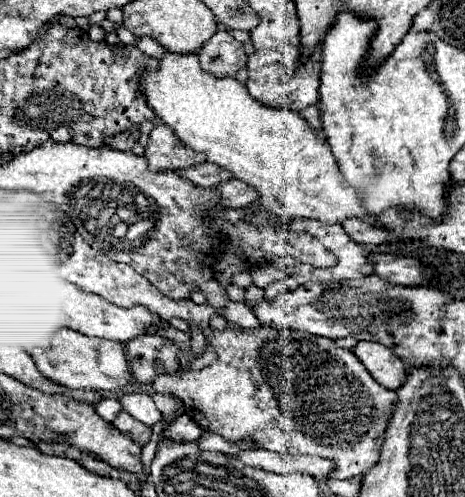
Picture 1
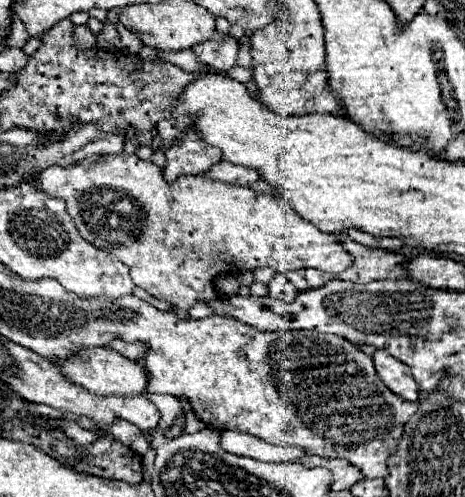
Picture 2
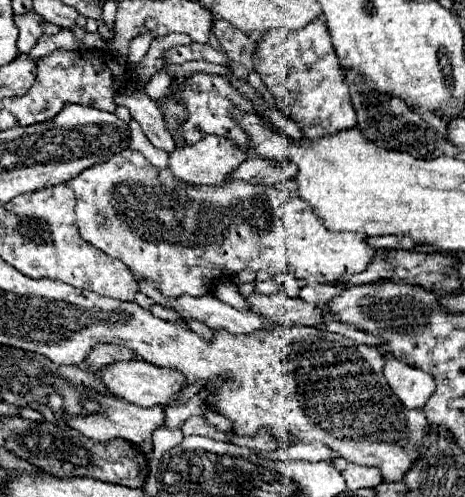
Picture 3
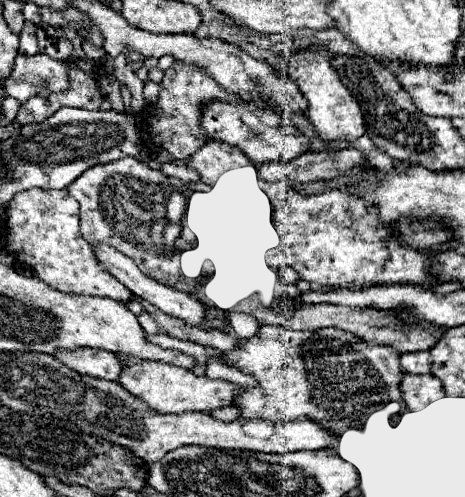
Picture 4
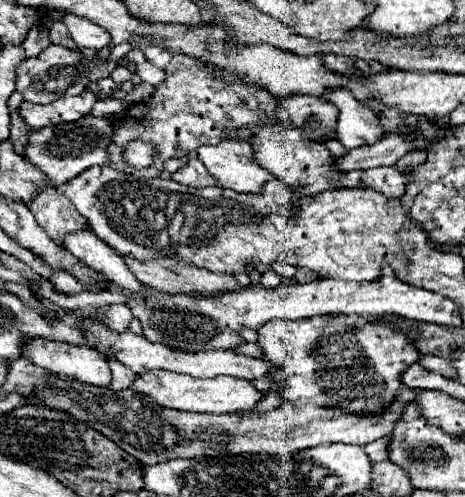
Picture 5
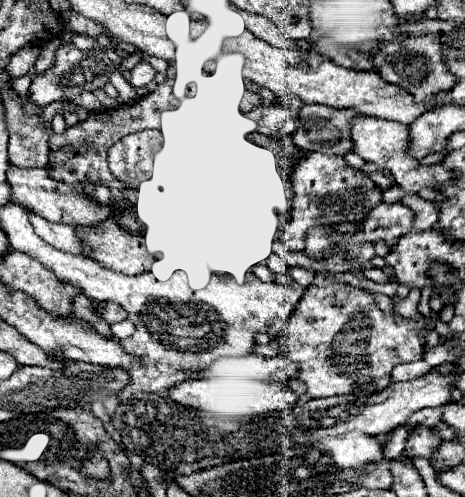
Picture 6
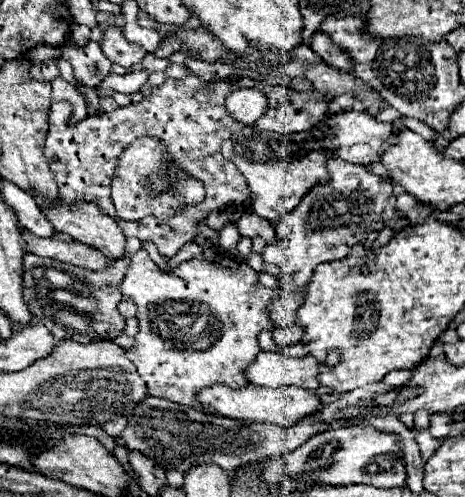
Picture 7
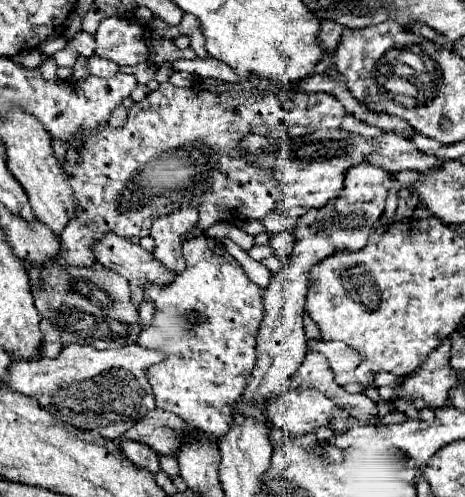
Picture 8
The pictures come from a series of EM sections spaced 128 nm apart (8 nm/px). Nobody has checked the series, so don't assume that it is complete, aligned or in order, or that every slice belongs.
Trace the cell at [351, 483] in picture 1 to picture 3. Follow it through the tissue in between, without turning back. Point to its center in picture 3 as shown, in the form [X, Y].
[390, 493]

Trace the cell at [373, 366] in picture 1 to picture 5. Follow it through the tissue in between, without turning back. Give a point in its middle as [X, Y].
[456, 417]

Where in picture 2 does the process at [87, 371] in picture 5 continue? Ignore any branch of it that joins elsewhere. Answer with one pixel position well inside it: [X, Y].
[134, 351]

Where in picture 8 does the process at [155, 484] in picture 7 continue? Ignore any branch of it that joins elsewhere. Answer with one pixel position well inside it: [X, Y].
[141, 455]

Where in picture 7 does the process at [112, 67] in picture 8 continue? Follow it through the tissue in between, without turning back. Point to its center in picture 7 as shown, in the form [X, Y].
[91, 68]

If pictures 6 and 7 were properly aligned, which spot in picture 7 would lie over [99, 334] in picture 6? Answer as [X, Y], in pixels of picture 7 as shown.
[99, 334]

